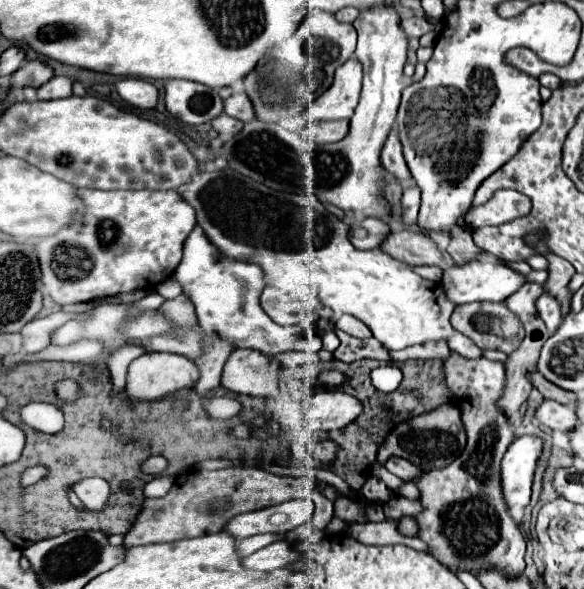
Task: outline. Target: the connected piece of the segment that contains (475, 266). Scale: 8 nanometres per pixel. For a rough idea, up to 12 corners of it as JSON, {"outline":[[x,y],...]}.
{"outline":[[471,261],[443,271],[455,305],[505,301],[523,281],[547,271],[519,275],[499,263]]}

